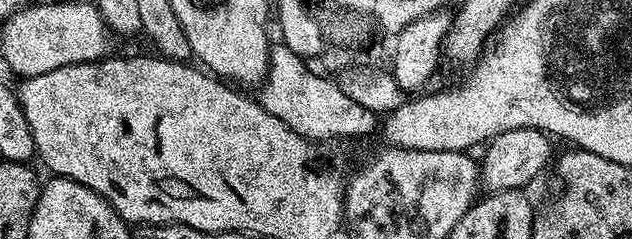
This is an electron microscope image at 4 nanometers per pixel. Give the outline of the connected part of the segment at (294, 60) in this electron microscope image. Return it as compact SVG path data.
M283 44L274 45L269 52L269 65L259 101L267 112L278 117L292 131L316 142L321 138L365 136L376 128L378 131L381 122L378 113L349 100L332 79L321 78L313 72L306 59L291 52L291 48Z

